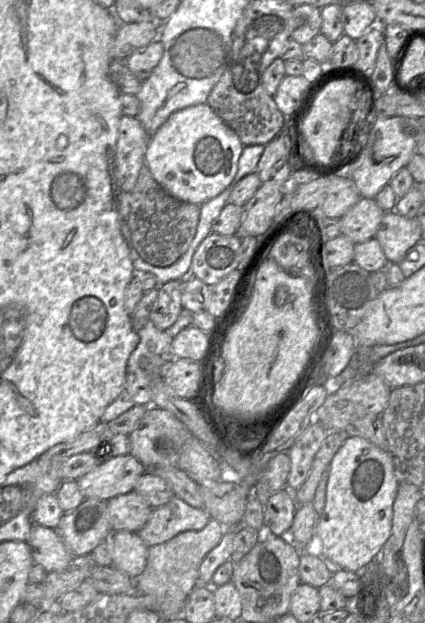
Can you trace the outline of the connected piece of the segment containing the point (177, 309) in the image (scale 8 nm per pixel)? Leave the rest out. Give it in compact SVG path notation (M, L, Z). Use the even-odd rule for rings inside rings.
M183 280L169 281L158 289L158 298L153 306L150 319L160 330L169 329L183 310L181 298Z

